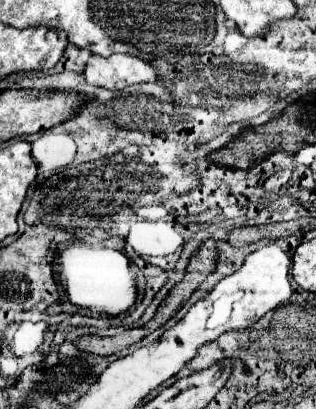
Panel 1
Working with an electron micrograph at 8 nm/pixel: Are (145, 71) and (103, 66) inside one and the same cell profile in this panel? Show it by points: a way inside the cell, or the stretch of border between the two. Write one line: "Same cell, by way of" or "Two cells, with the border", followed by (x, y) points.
Same cell, by way of (124, 67)

